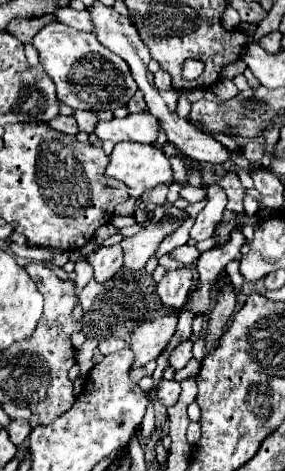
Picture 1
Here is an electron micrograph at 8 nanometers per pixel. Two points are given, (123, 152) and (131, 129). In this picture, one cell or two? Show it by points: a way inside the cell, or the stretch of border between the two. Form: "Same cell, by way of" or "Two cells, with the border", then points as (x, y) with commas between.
Two cells, with the border (116, 144), (121, 143), (122, 141), (135, 141), (143, 144), (154, 144)

